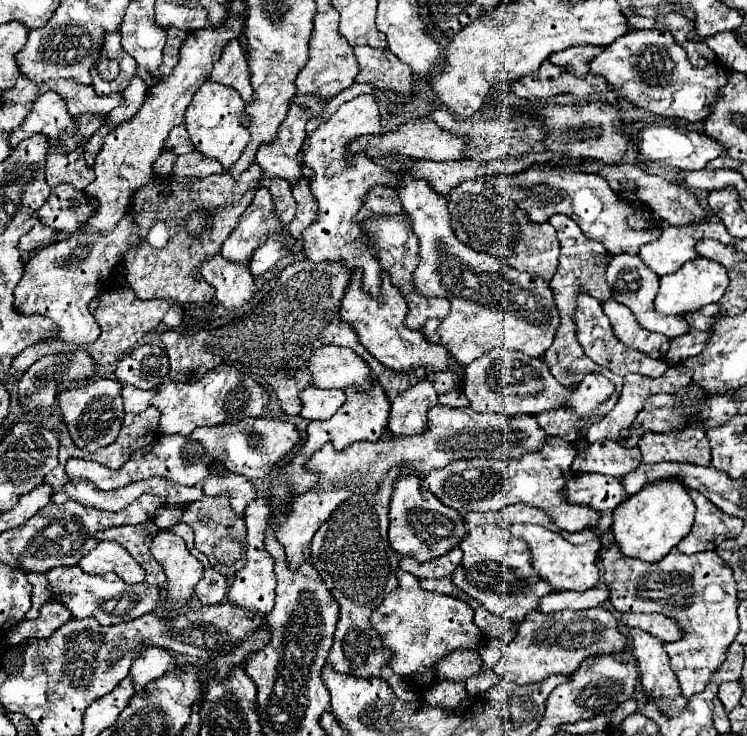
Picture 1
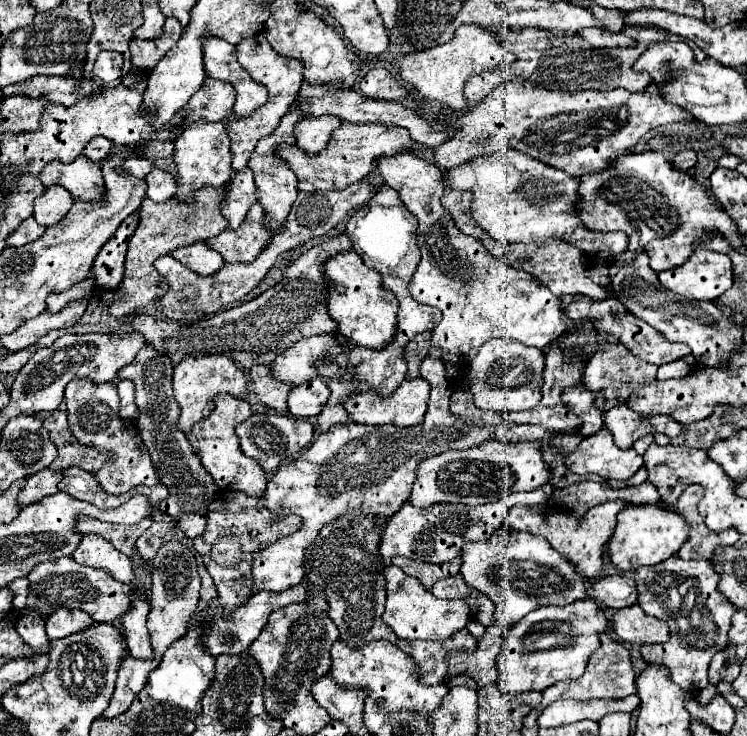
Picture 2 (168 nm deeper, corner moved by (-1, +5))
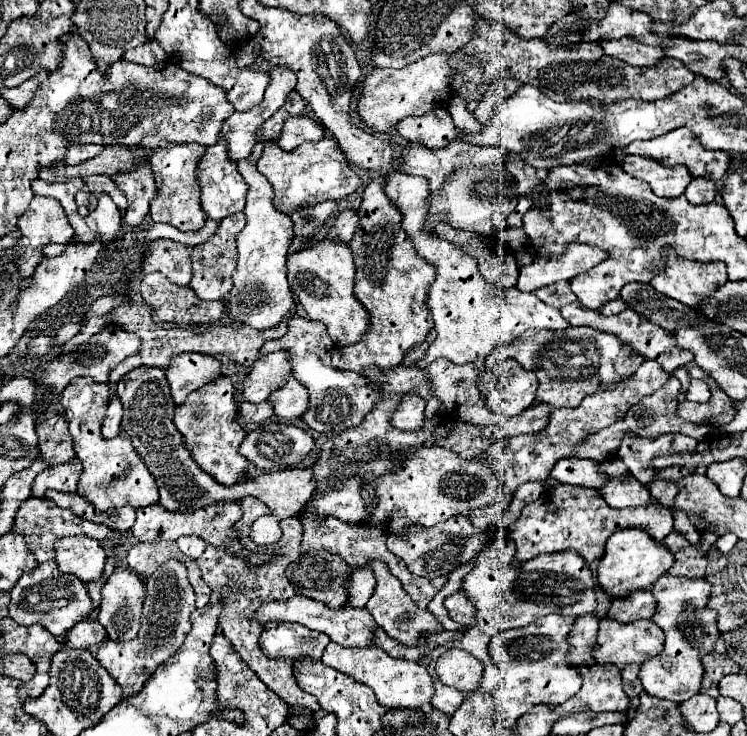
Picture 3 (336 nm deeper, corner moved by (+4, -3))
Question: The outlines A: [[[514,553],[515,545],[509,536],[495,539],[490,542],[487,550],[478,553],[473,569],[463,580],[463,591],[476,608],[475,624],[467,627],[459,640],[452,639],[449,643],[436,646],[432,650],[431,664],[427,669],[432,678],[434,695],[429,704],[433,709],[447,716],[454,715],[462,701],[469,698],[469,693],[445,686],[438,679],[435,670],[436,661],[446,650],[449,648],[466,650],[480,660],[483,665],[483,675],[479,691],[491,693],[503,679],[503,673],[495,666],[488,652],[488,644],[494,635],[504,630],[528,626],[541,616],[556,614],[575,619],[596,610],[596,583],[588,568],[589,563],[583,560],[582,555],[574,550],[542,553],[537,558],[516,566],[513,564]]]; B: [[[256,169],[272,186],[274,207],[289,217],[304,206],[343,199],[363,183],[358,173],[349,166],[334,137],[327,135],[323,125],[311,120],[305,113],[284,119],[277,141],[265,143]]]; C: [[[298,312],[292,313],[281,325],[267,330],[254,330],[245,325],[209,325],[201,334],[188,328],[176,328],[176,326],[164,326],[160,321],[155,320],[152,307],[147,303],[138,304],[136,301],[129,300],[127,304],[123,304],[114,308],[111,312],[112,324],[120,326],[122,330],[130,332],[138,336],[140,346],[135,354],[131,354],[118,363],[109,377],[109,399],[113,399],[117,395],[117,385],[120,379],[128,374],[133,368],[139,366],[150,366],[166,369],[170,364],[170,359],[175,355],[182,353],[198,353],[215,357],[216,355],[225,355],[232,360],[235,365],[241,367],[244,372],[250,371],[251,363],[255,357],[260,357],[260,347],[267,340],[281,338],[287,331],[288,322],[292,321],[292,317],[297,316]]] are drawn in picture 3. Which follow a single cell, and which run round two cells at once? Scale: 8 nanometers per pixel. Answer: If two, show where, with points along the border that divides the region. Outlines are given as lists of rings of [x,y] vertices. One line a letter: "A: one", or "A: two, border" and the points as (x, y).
A: one
B: two, border (326, 136), (317, 140), (303, 141), (291, 150), (283, 149), (277, 141)
C: one

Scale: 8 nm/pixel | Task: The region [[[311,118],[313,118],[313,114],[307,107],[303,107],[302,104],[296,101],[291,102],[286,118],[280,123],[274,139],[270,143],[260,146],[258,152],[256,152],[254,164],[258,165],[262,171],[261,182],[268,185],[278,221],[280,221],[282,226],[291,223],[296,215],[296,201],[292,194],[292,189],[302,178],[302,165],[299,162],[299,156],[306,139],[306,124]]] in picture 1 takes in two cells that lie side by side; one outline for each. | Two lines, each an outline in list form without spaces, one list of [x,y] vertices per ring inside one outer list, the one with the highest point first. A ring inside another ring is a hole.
[[[296,101],[291,102],[286,118],[280,123],[274,139],[270,143],[260,146],[258,152],[256,152],[254,164],[258,165],[262,171],[262,184],[268,184],[274,178],[280,178],[288,181],[291,186],[295,186],[302,178],[302,165],[299,162],[299,156],[306,139],[306,124],[311,118],[313,118],[313,114],[307,107],[303,107],[302,104]]]
[[[274,178],[267,185],[270,194],[272,194],[278,221],[282,226],[286,226],[296,215],[296,201],[292,194],[293,186],[285,179],[280,178]]]

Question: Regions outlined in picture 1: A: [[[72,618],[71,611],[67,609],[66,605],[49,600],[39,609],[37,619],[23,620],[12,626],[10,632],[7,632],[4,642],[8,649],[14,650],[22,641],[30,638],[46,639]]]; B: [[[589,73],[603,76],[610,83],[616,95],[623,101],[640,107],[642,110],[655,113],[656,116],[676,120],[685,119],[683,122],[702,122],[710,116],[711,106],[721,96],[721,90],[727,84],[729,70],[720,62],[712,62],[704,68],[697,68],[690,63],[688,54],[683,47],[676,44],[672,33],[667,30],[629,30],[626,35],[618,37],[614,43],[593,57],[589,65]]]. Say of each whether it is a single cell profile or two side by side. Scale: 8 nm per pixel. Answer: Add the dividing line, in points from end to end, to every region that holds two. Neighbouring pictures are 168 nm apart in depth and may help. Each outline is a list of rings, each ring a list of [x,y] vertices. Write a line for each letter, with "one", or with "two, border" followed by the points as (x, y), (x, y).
A: one
B: one

